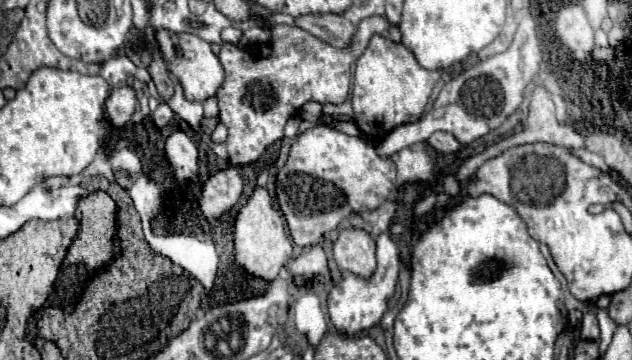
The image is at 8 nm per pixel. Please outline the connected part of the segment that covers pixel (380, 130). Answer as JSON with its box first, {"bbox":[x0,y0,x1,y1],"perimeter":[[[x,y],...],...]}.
{"bbox":[352,34,462,146],"perimeter":[[[374,34],[364,54],[356,60],[354,88],[352,88],[354,122],[358,124],[362,138],[376,146],[396,126],[416,122],[428,104],[434,84],[442,78],[444,72],[460,74],[462,64],[456,64],[448,70],[426,70],[416,62],[412,52],[404,48],[404,44]]]}

